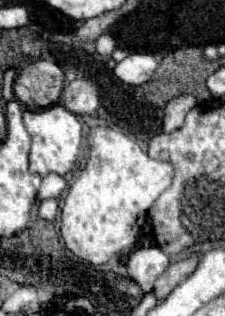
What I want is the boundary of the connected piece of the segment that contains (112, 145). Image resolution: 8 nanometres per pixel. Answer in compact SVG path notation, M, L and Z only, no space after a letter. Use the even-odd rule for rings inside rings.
M110 127L90 129L88 145L88 163L64 199L60 231L76 257L104 265L112 255L134 247L150 205L174 181L174 165L148 157L134 139Z

